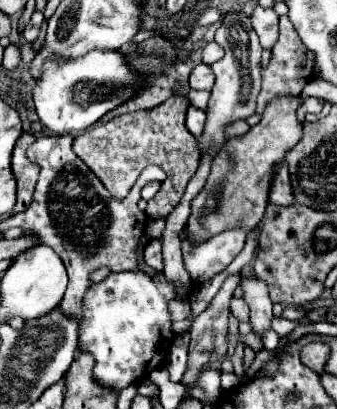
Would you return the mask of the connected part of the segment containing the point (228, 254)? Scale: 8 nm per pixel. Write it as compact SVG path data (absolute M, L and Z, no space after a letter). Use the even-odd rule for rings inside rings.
M243 226L223 230L217 236L211 236L205 244L191 246L183 240L183 262L191 274L193 284L209 280L213 274L221 272L245 246L247 230Z

